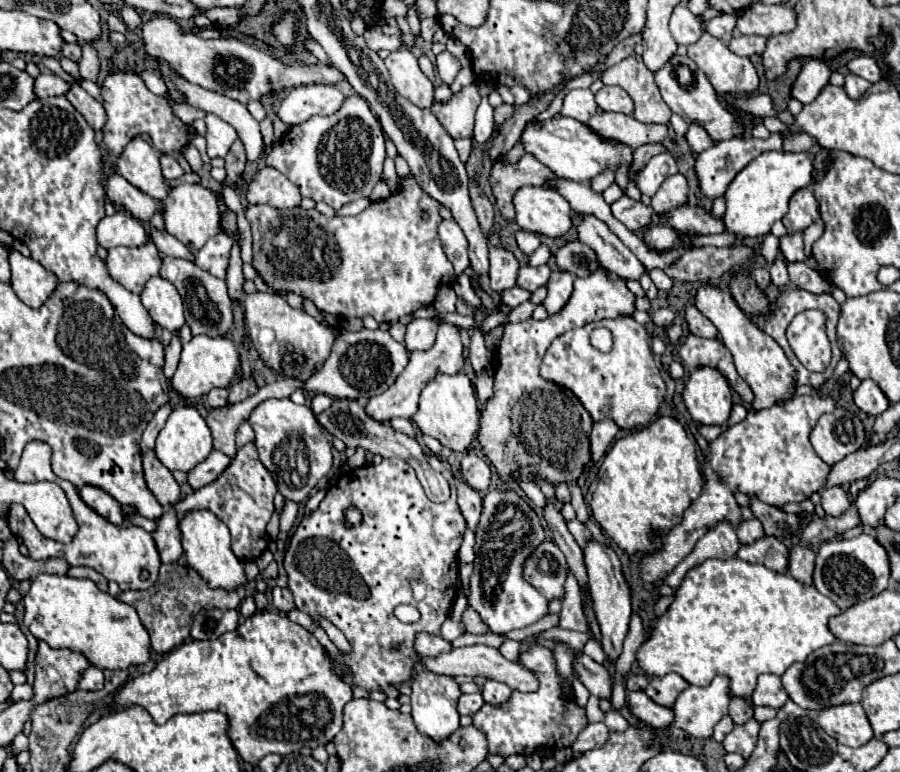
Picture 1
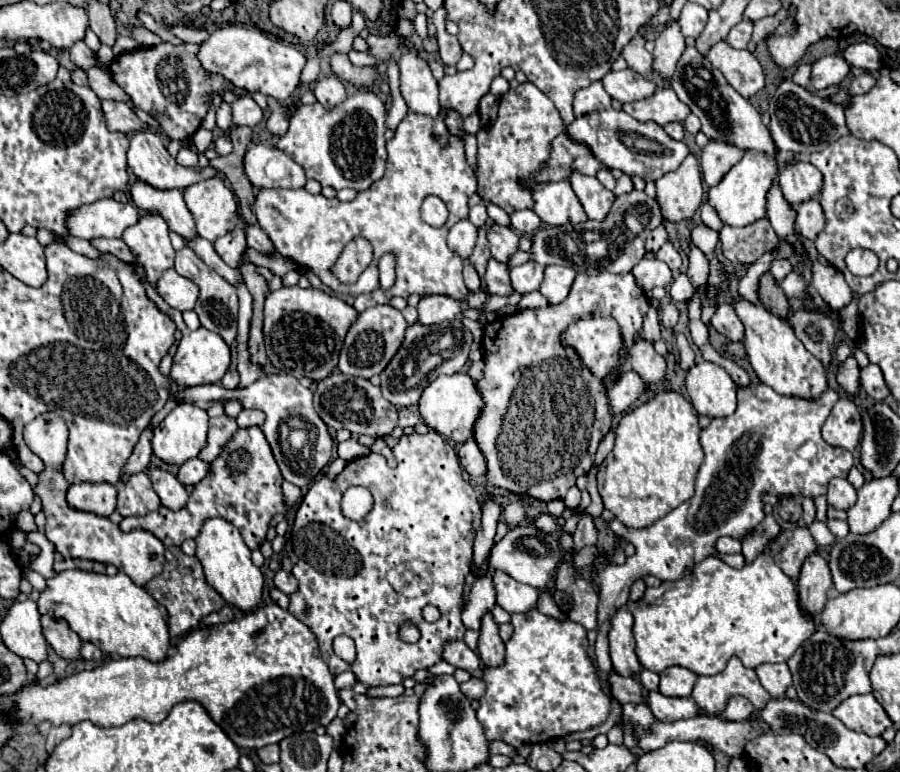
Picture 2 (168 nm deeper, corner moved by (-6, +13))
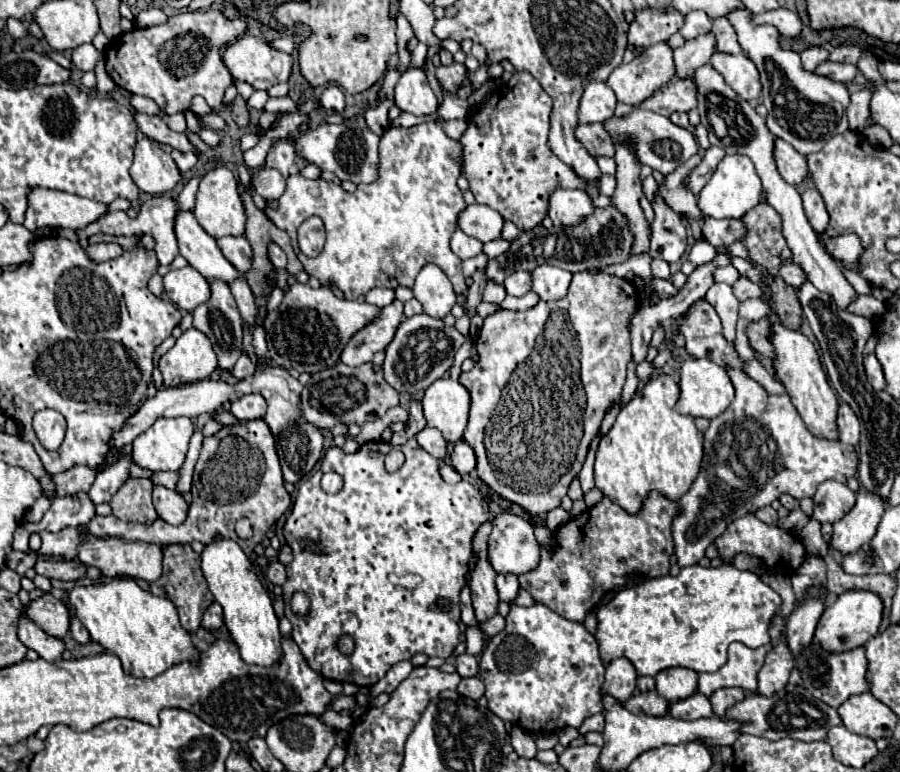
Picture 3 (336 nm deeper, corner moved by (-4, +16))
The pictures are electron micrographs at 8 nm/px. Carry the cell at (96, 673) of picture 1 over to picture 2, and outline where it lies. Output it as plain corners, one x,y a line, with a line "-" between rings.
82,643
82,651
80,651
80,655
84,657
84,659
92,659
92,661
100,661
102,659
102,651
96,647
96,645
92,645
92,643

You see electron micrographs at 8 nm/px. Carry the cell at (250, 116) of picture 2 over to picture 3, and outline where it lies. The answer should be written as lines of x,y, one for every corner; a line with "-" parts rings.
256,90
250,98
248,98
248,108
254,108
254,110
262,110
264,104
268,100
268,94
264,90

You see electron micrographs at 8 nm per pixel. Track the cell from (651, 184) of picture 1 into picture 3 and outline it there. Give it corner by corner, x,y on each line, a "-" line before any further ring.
632,110
628,116
622,116
622,118
612,116
604,120
604,130
610,134
614,146
628,144
640,164
646,164
652,170
658,170
662,174
672,172
678,164
686,162
690,156
698,152
698,142
694,134
690,134
680,126
674,126
666,116
654,114
650,110

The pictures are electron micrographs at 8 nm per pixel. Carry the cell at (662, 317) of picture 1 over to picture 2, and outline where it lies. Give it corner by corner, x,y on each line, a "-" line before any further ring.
673,302
661,306
659,311
661,325
667,329
673,329
679,319
679,310

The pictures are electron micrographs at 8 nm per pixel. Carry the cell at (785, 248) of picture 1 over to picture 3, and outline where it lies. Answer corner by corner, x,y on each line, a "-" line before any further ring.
808,188
802,192
802,202
804,202
804,212
806,212
806,218
808,222
812,224
814,232
824,232
824,228
828,226
828,212
826,212
826,206
822,202
822,196
816,188

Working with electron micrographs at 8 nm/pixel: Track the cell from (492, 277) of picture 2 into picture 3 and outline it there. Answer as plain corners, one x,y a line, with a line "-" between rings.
490,280
484,288
484,294
482,294
482,302
494,302
494,304
502,304
502,300
506,298
506,290
502,284

